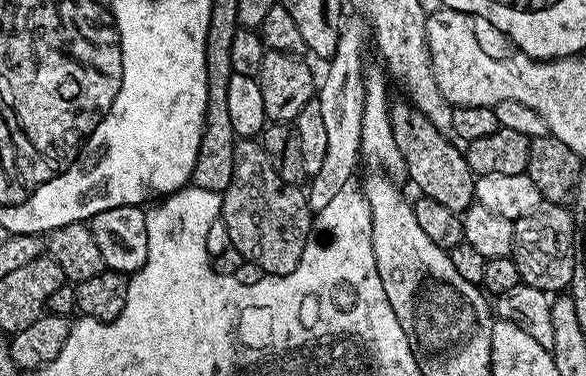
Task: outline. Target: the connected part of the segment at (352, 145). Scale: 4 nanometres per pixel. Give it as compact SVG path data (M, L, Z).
M358 19L341 28L336 53L328 62L327 73L319 83L315 100L322 110L322 120L326 127L327 150L322 166L314 177L310 178L306 197L310 212L317 214L336 196L336 192L352 182L352 175L360 158L362 117L365 106L365 66L363 51L368 42L369 29L364 20Z

